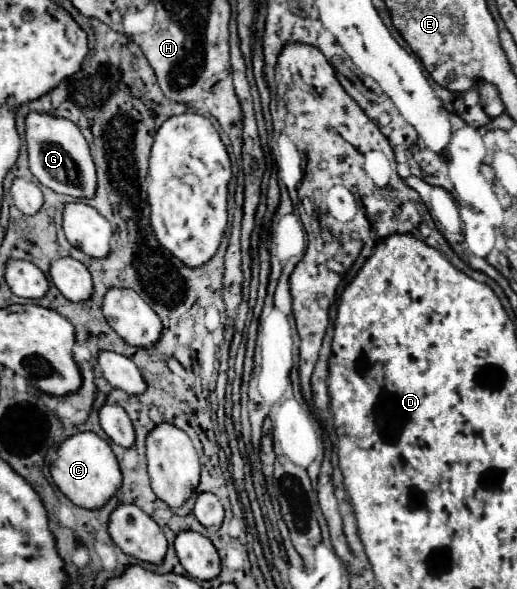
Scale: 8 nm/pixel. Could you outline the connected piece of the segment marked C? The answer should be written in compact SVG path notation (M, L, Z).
M79 432L67 438L59 450L59 458L51 464L51 476L57 488L77 506L87 510L103 508L109 498L121 488L121 470L111 446L93 432Z

